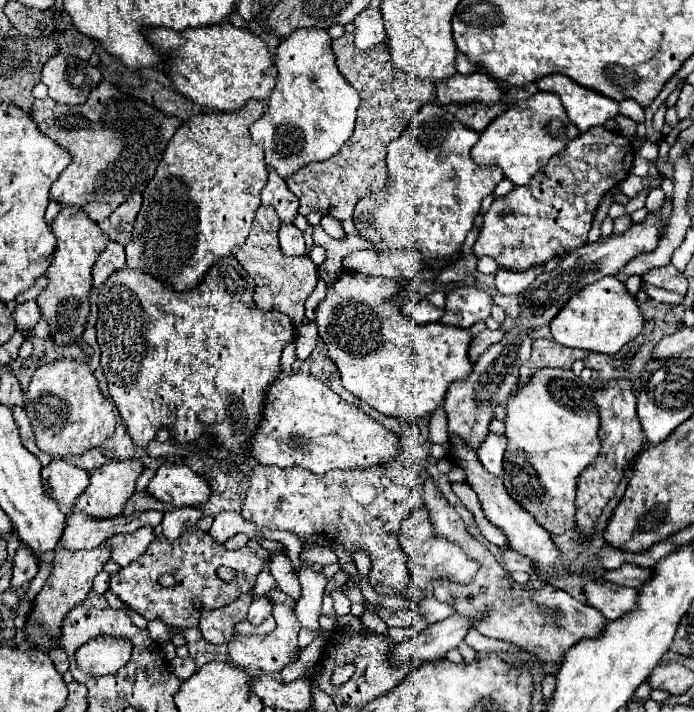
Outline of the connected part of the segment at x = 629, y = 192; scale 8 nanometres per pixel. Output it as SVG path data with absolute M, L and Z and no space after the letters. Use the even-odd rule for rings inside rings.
M629 174L619 186L621 186L621 190L625 192L625 196L633 198L633 196L637 196L637 192L639 192L641 188L645 188L645 186L655 188L655 186L659 186L659 184L661 184L661 176L657 176L655 180L649 180L649 178L639 178L639 176L635 176L635 174Z

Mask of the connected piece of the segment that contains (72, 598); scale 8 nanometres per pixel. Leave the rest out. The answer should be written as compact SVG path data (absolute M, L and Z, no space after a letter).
M97 546L91 550L77 550L77 552L69 552L65 548L55 550L53 570L45 586L41 588L41 592L35 596L33 610L27 614L25 628L23 628L25 640L29 640L35 650L41 650L47 654L59 648L63 618L69 614L69 610L73 610L77 604L81 604L87 598L93 586L93 578L103 570L103 562L109 560L109 554L111 554L109 546Z

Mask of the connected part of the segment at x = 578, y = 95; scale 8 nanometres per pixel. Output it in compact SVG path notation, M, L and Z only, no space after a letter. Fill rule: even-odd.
M561 74L537 80L537 88L553 92L561 98L567 116L579 128L579 132L587 132L593 126L603 126L607 120L613 120L619 112L617 100L611 100L601 92L589 90Z

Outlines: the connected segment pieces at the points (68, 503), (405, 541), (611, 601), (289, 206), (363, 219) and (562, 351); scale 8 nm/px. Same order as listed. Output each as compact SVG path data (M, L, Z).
M51 460L41 472L49 498L53 498L63 510L69 510L77 496L89 486L89 474L65 460Z
M419 508L417 512L413 512L405 518L405 522L401 524L399 540L401 540L401 546L407 554L407 566L409 566L409 578L411 578L407 596L415 602L421 600L421 596L425 596L427 586L431 582L435 582L437 578L449 578L449 580L457 580L457 582L465 584L477 572L477 564L473 560L469 560L465 556L465 552L461 552L461 548L457 548L455 544L447 542L441 536L433 536L433 530L431 530L431 524L427 520L425 508Z
M589 582L585 586L585 596L591 606L607 616L607 620L619 620L621 616L637 608L639 590L613 582Z
M269 170L269 180L261 190L261 204L273 206L283 224L293 224L299 208L297 196L287 188L285 180L277 176L277 172Z
M425 104L401 136L387 146L389 178L385 186L365 198L365 204L355 206L353 224L357 236L369 240L375 252L419 250L425 270L431 274L449 268L473 228L483 198L503 180L501 170L473 164L469 150L477 136L439 104Z
M537 338L533 340L533 352L531 352L531 358L523 364L521 368L521 374L519 374L519 382L513 390L519 392L525 384L529 384L531 376L543 368L555 368L555 366L561 366L561 368L569 368L571 362L573 362L573 354L569 348L563 348L561 344L557 344L555 340L547 340L547 338Z

